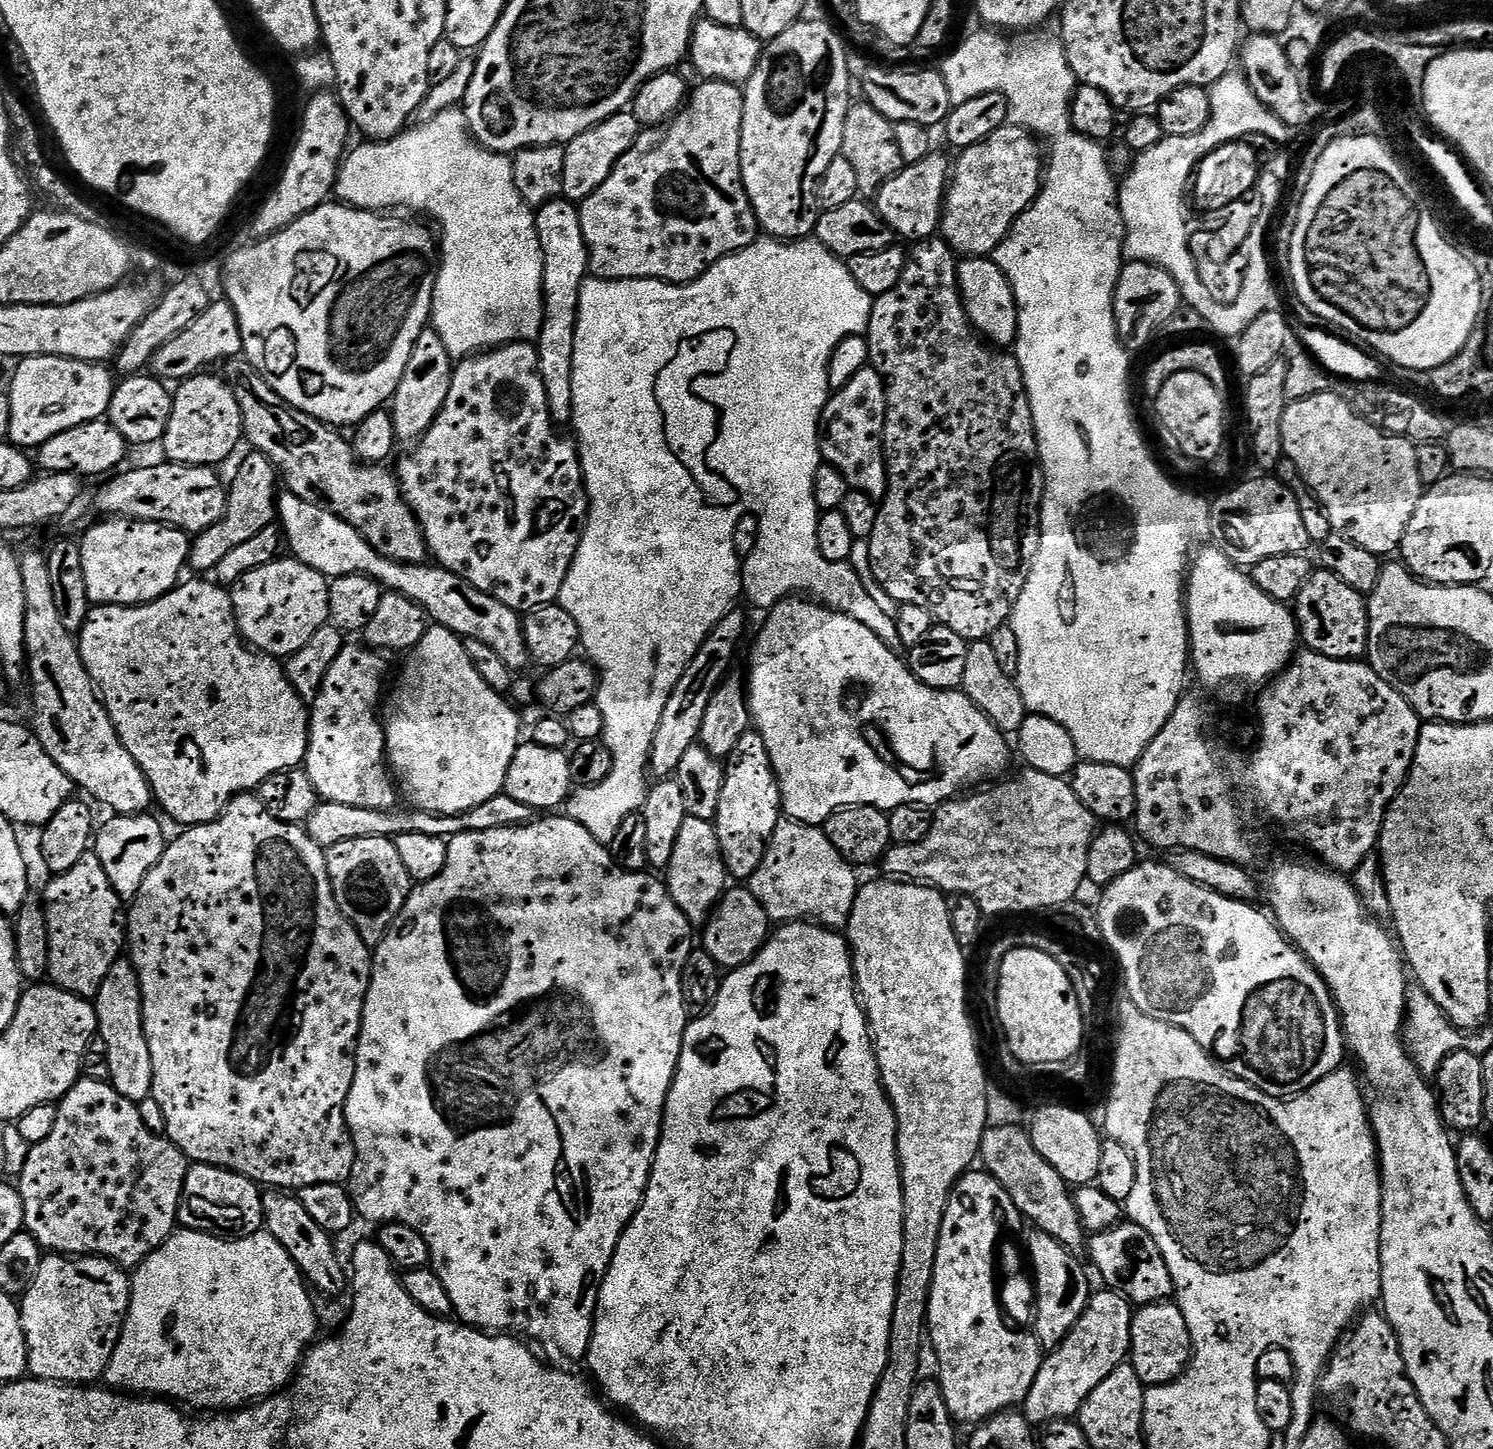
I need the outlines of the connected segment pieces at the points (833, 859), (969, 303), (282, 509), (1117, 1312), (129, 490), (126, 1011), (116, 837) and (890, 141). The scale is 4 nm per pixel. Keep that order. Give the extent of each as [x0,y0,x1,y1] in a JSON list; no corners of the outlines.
[[746,818,857,930],[958,256,1018,349],[278,490,530,670],[1022,1290,1134,1426],[96,463,228,534],[94,958,154,1106],[94,814,166,902],[840,102,905,198]]

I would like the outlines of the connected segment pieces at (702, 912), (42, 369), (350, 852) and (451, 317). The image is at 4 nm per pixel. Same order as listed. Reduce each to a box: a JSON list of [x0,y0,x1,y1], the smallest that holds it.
[[666,815,730,926],[8,356,114,450],[324,836,414,945],[335,107,544,358]]

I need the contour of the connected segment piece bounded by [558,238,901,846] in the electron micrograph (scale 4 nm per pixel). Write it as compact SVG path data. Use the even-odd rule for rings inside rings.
M758 238L750 246L723 256L717 264L688 284L670 284L667 280L599 278L584 281L576 323L576 381L572 406L576 424L574 436L578 441L580 465L584 471L584 489L588 492L588 527L580 539L576 557L568 571L568 580L562 582L558 603L567 610L570 618L574 618L574 622L578 622L583 651L589 652L587 655L591 663L600 671L600 685L596 688L594 702L598 710L602 710L602 743L612 755L612 769L606 782L598 782L598 786L589 788L577 787L566 801L566 814L571 820L586 826L598 843L610 846L618 834L618 826L622 826L628 816L637 815L643 809L650 787L648 759L662 710L674 686L678 686L678 678L682 678L694 654L698 654L702 642L706 642L714 626L722 622L726 613L737 607L742 560L736 555L734 530L743 516L755 514L760 517L760 541L752 551L750 563L761 576L760 600L765 606L778 604L793 594L811 594L827 607L862 622L862 626L870 626L870 630L874 630L874 634L878 634L878 638L894 650L901 647L895 619L884 613L874 598L870 598L866 586L862 586L862 578L858 578L851 563L830 562L822 558L822 550L818 550L821 511L814 498L814 474L822 463L820 421L830 395L828 367L834 350L843 340L848 336L864 336L867 333L873 299L870 293L862 290L862 286L858 286L858 282L854 282L854 274L850 274L847 263L815 238L790 241Z

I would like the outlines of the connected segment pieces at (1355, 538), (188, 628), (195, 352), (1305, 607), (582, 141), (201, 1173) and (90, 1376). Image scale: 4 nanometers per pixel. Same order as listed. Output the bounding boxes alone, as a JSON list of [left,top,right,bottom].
[[1282,391,1426,558],[78,578,310,826],[154,298,244,382],[1294,570,1368,660],[561,110,642,202],[179,1163,264,1238],[18,1255,131,1386]]

